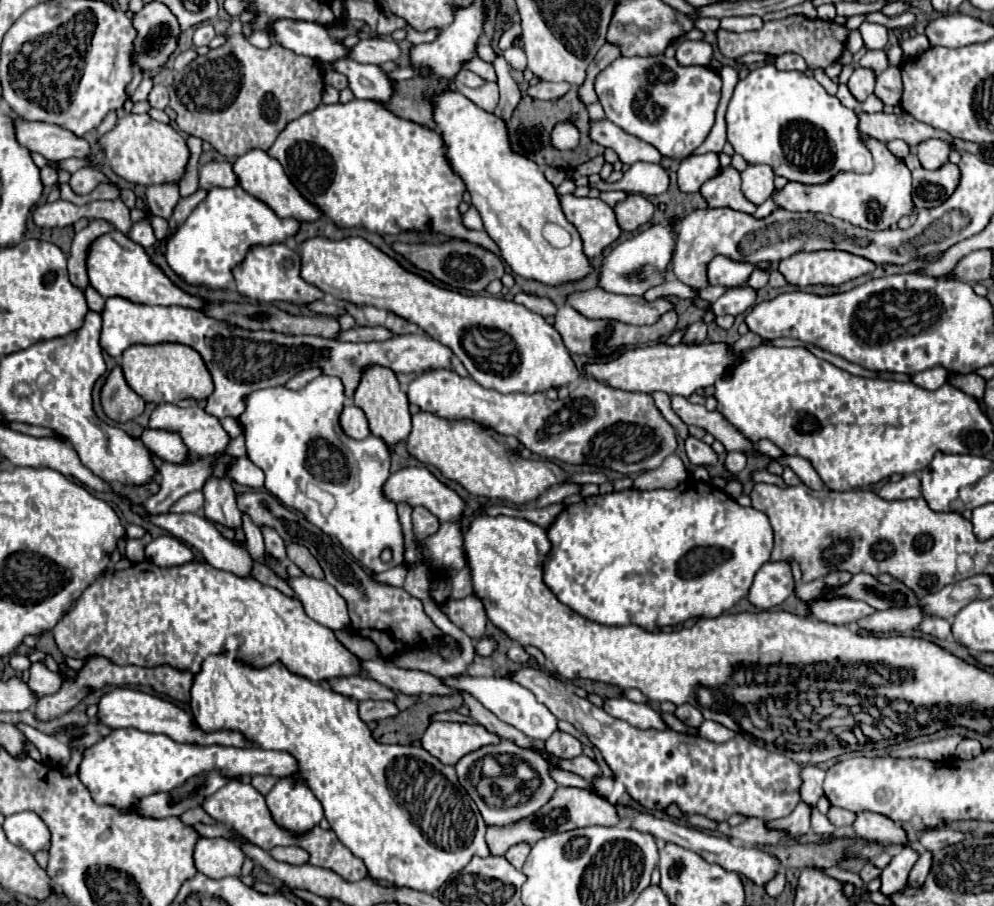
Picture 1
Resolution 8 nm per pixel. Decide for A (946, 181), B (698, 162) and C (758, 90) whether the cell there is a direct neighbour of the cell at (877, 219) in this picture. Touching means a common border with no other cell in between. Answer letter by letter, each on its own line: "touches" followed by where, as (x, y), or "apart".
A: touches (911, 192)
B: apart
C: touches (843, 170)

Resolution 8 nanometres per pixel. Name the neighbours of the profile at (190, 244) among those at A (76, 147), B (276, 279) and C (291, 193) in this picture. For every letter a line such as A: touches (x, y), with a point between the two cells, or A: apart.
A: apart
B: touches (246, 253)
C: touches (268, 205)

